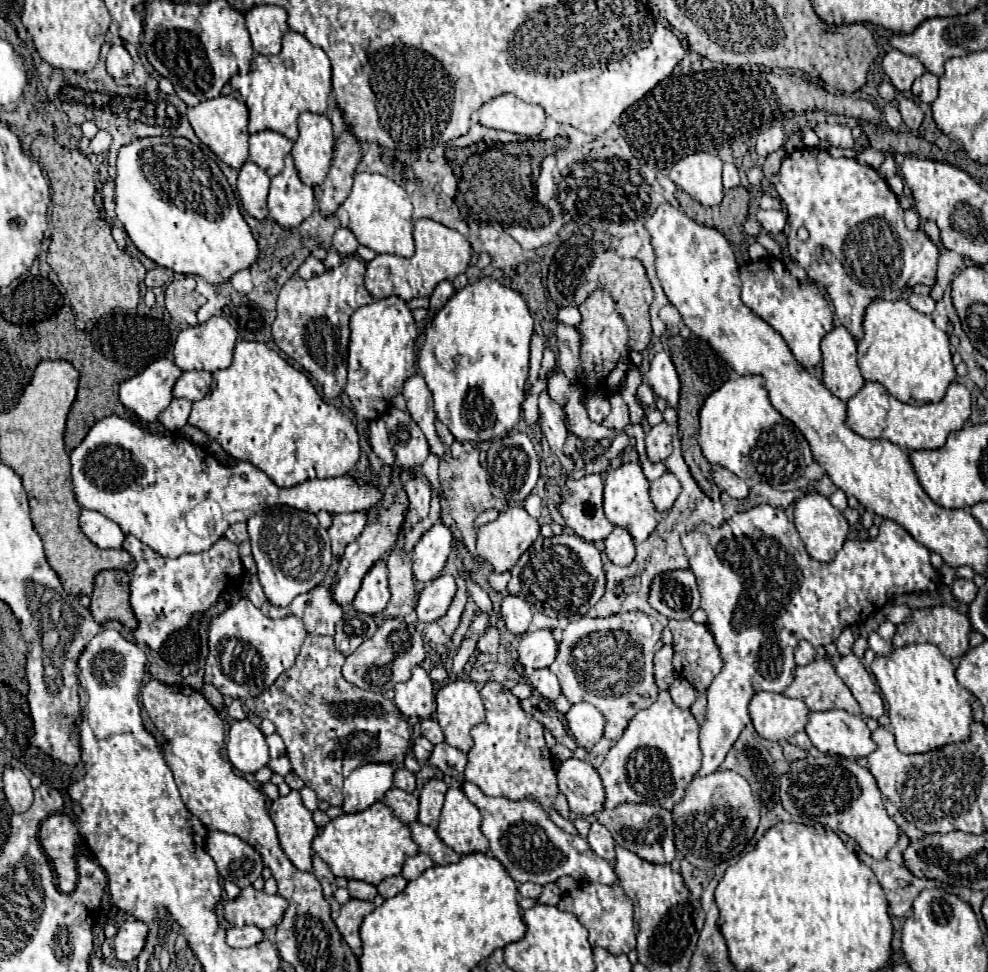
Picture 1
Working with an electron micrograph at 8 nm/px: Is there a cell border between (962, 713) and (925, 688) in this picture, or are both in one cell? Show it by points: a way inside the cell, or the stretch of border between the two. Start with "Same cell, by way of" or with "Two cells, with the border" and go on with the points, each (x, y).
Same cell, by way of (957, 713), (949, 702)

